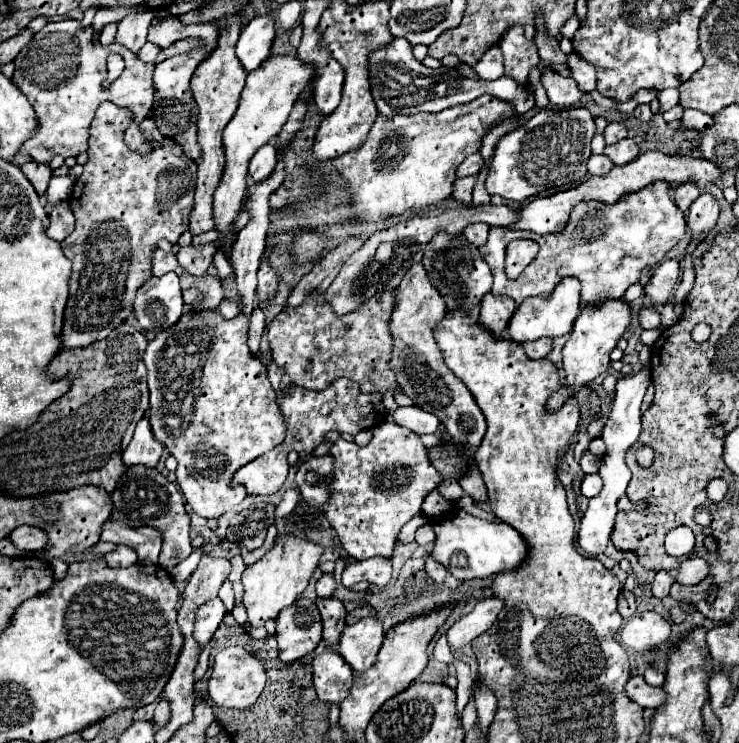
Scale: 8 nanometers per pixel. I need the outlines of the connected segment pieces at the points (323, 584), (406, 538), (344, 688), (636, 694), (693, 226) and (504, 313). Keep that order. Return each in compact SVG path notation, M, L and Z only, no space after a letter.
M326 573L318 583L316 583L316 593L320 599L328 599L334 595L334 589L336 589L336 581L332 577L332 573Z
M416 515L412 521L408 521L404 527L400 530L398 534L397 541L408 544L410 541L414 541L414 533L416 533L416 529L420 527L420 525L424 525L428 519L424 517L424 515Z
M326 649L322 655L314 657L312 669L318 699L330 705L340 705L352 687L352 667L348 667L348 663L334 653L334 649Z
M636 675L626 683L626 693L628 697L638 703L640 707L650 707L650 709L660 709L666 703L666 691L662 687L650 687L644 677Z
M702 193L688 209L688 229L690 229L690 235L692 239L704 235L704 239L698 243L698 247L706 245L706 241L710 239L710 233L718 221L718 213L720 213L720 207L716 203L716 199L710 195L710 193Z
M488 293L480 305L480 325L486 327L492 337L502 339L514 311L516 303L510 297L494 297L492 293Z

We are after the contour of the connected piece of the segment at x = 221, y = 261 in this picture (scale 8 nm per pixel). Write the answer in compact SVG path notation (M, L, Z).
M218 249L216 251L216 255L214 255L214 266L217 269L218 277L221 280L227 279L232 273L231 263L226 257L224 257L224 253Z

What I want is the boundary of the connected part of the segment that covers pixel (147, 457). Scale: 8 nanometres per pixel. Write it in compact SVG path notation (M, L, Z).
M142 417L142 421L136 425L130 445L122 453L122 461L124 461L124 465L156 467L156 463L162 455L162 449L164 449L164 445L154 439L148 417Z

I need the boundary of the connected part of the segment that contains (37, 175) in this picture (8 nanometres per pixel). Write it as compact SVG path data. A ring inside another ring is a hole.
M28 161L24 165L20 165L22 173L28 177L28 181L34 185L36 193L42 197L46 187L48 187L48 181L52 177L52 169L48 165L42 165L42 163L34 163L34 161Z

